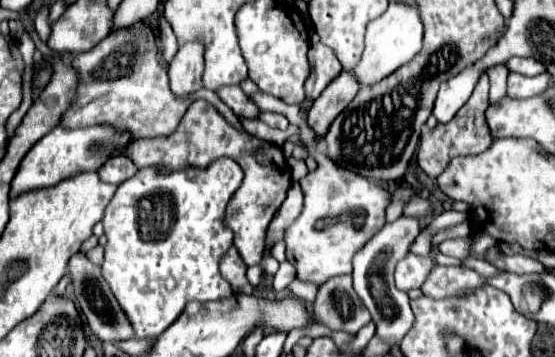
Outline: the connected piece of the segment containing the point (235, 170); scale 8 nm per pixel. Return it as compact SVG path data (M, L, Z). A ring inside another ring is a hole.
M220 157L216 159L214 163L210 163L206 169L196 169L196 167L188 167L184 171L174 171L170 175L156 175L156 169L150 167L150 169L140 169L134 177L130 177L128 181L120 183L118 185L118 191L116 195L112 197L112 201L108 203L106 207L106 213L104 213L104 235L106 235L106 251L104 251L104 263L102 263L102 271L104 271L104 279L110 283L110 289L114 291L120 307L124 309L124 313L128 315L134 331L136 331L136 337L142 339L142 337L152 337L156 339L162 331L166 331L176 319L178 315L184 311L186 303L190 301L216 301L216 299L224 299L228 295L232 295L232 287L230 283L220 275L218 271L218 265L220 265L220 259L224 257L224 253L232 247L232 233L228 227L224 227L222 223L222 217L224 217L224 209L226 209L226 203L230 201L230 197L234 195L234 191L240 187L242 183L242 169L240 165L230 159L230 157Z

